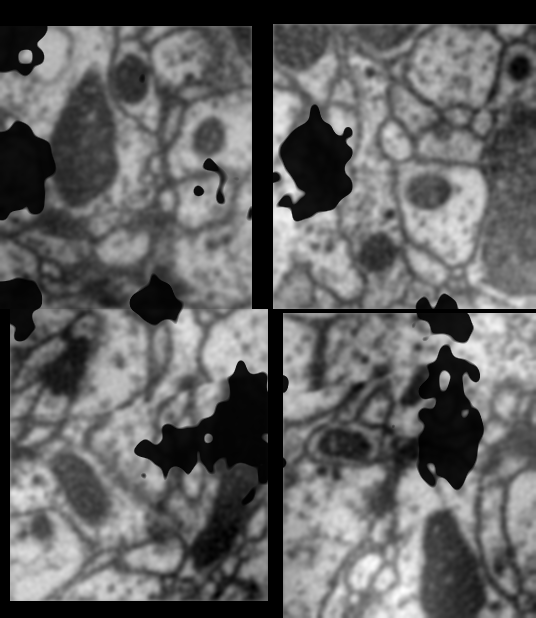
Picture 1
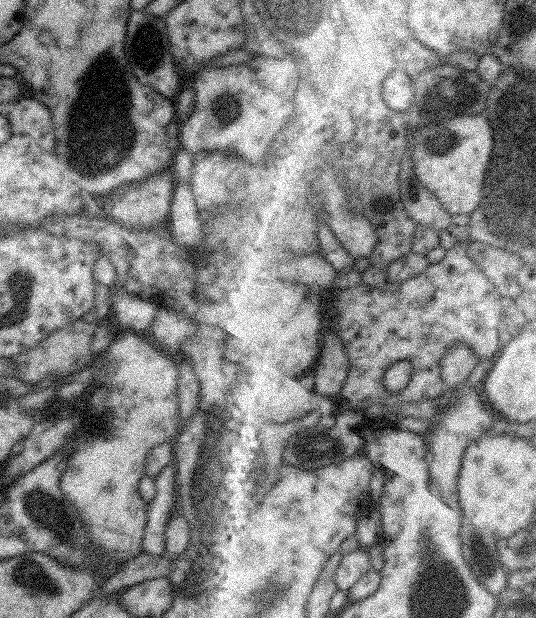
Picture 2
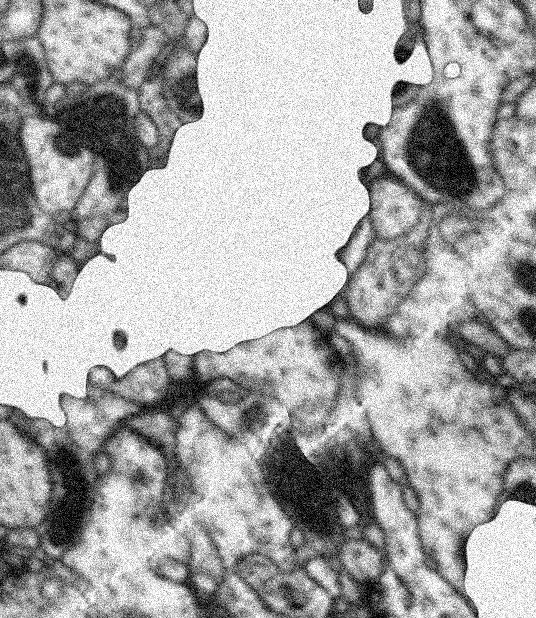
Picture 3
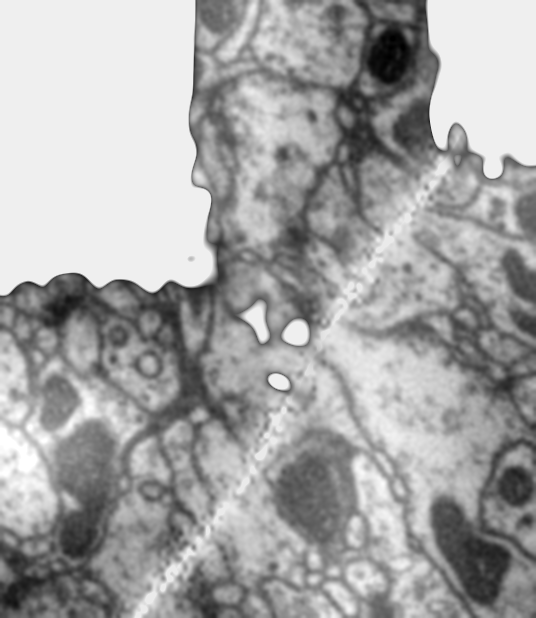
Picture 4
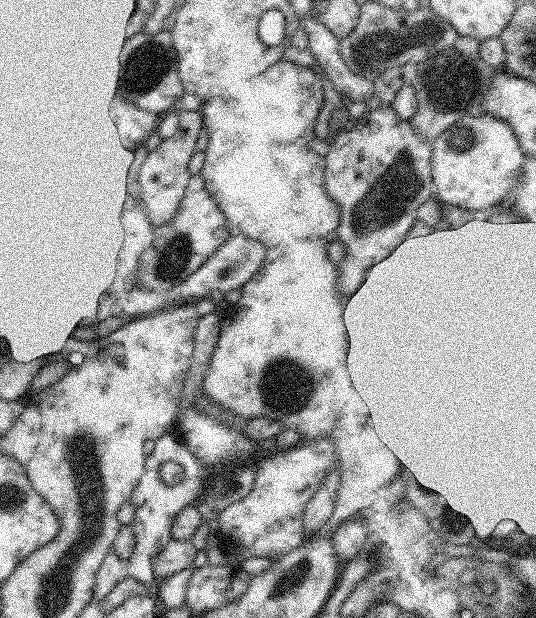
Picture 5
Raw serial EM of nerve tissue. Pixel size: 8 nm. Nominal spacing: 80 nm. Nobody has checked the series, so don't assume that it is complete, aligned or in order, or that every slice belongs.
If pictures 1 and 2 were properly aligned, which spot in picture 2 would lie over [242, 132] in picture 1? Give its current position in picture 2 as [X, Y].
[261, 100]

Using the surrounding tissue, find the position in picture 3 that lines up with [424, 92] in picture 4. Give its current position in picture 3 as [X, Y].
[436, 111]

